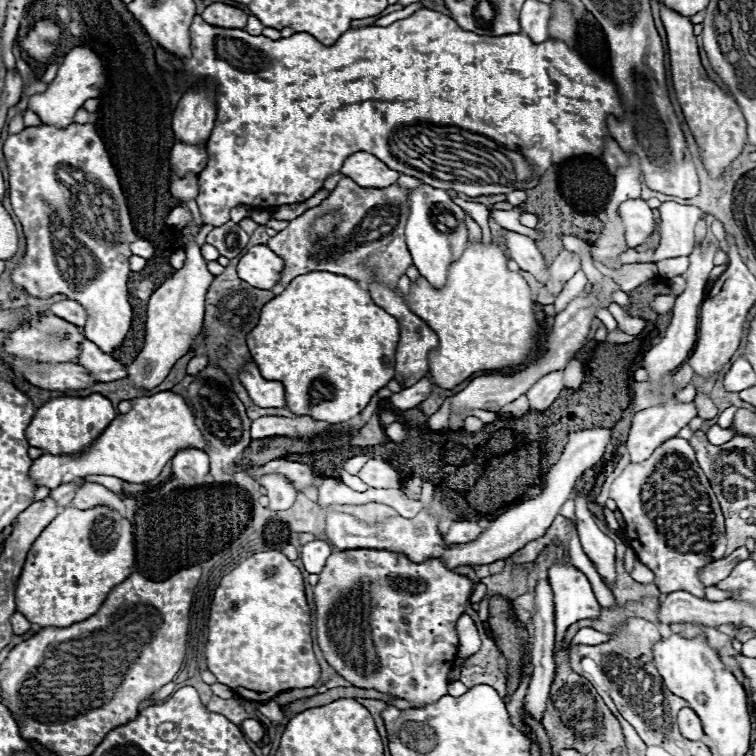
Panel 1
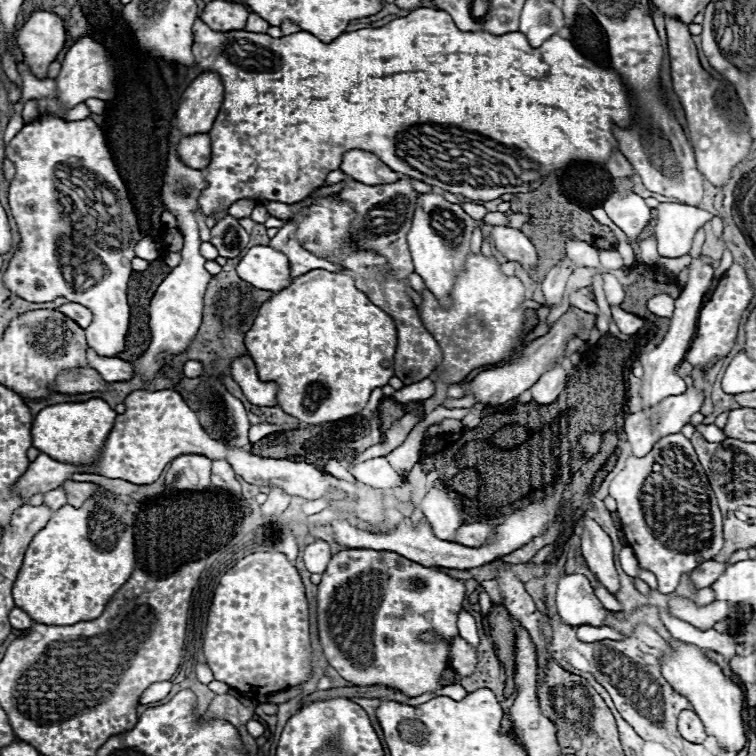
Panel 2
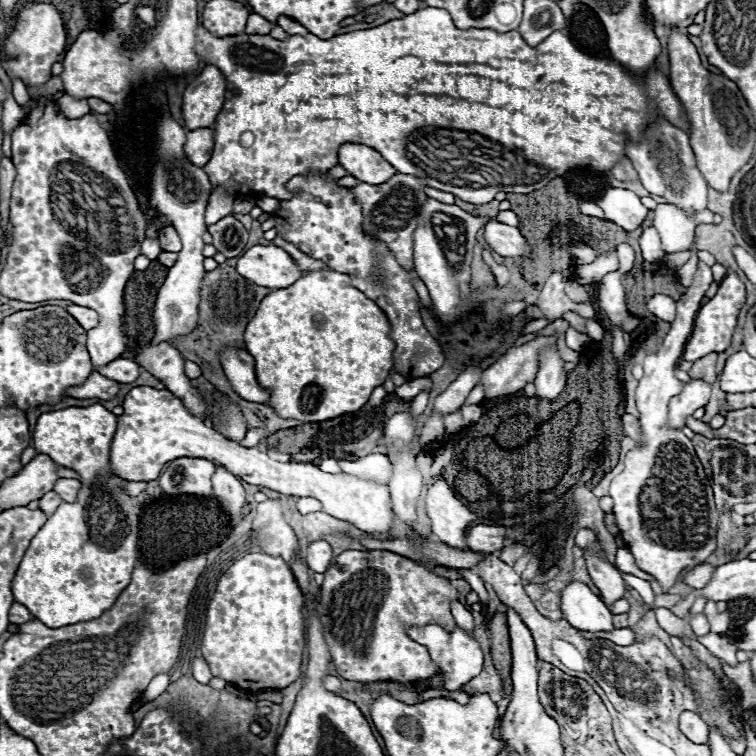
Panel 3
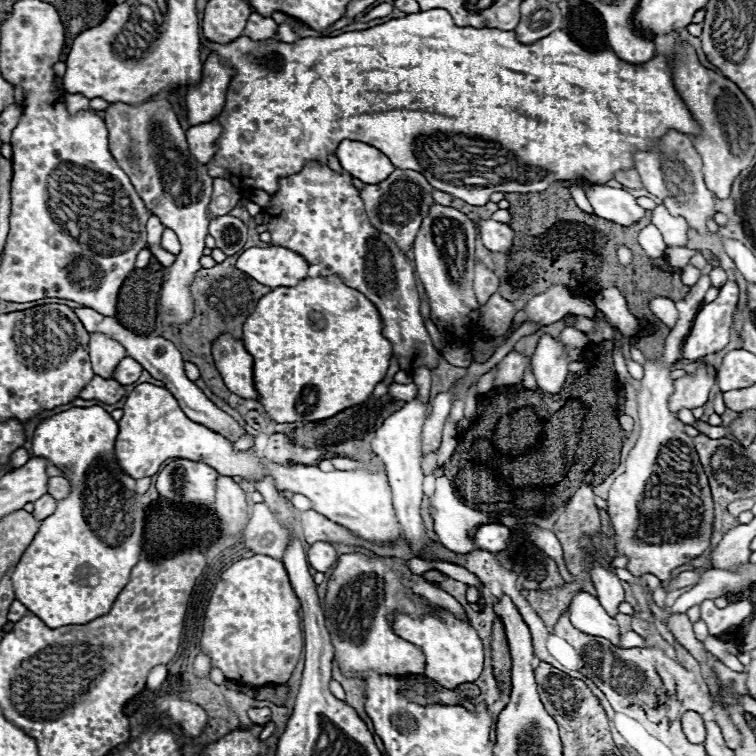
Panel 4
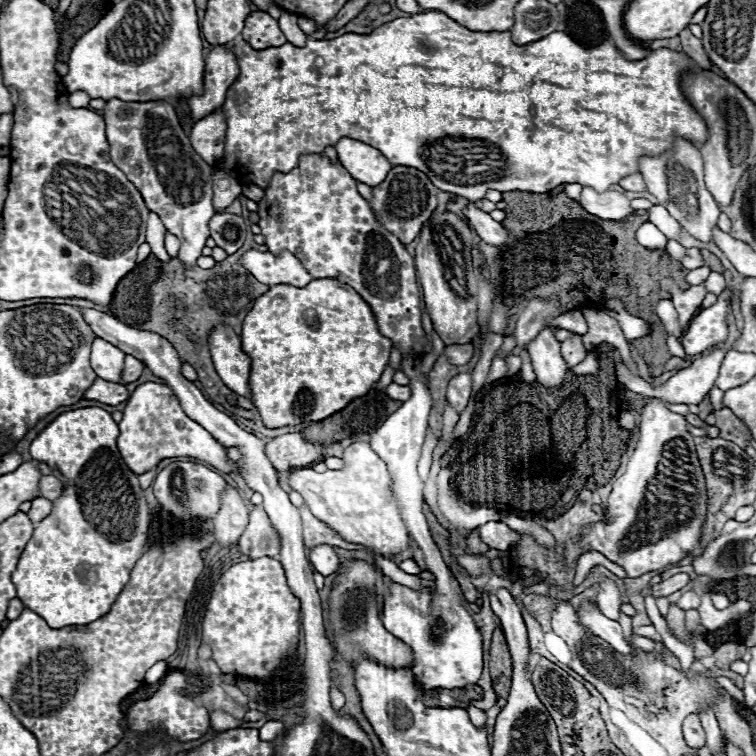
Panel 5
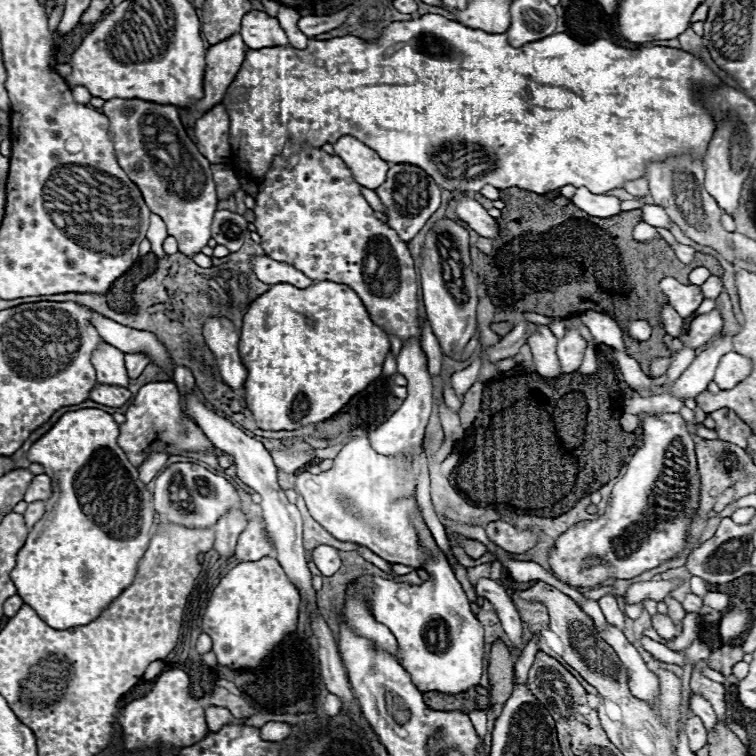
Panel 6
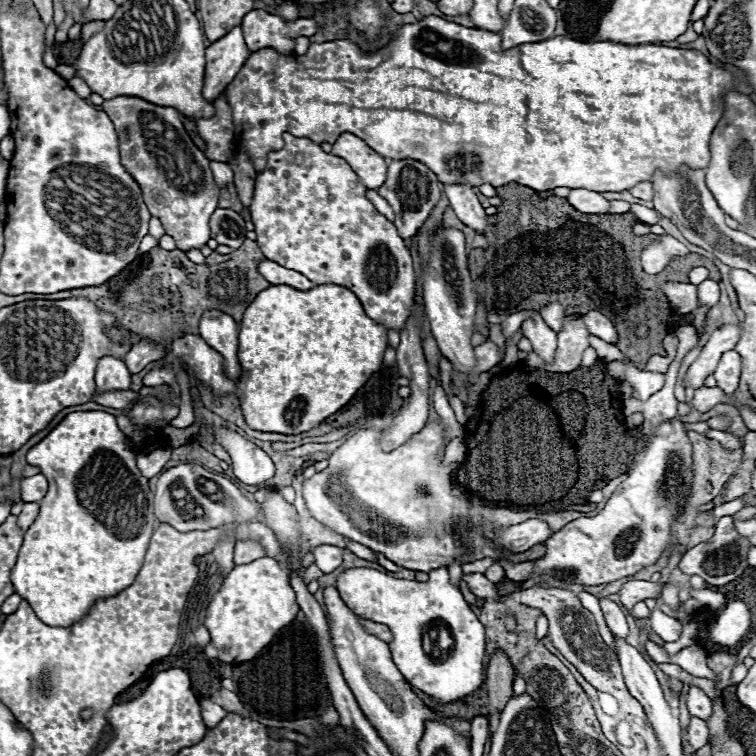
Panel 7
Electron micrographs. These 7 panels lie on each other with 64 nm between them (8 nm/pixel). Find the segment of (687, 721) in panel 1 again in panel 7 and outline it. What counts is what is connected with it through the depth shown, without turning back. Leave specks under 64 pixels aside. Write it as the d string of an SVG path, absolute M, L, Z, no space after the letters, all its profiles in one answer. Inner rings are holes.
M692 718L690 726L688 726L688 742L694 750L702 748L704 744L708 744L708 726L704 720L700 718Z

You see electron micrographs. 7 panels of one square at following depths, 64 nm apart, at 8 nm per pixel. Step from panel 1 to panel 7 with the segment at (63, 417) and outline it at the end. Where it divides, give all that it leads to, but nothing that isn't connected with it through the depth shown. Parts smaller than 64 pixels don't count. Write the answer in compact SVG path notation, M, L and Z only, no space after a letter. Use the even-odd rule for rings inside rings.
M88 410L88 412L72 412L68 414L44 440L40 440L36 446L32 446L28 450L28 464L32 466L38 466L40 472L48 478L48 494L40 500L40 514L36 518L36 522L26 530L24 534L24 544L18 552L18 562L16 566L12 568L12 584L16 588L16 592L34 608L36 616L48 624L48 626L72 626L80 620L84 620L88 616L88 610L92 610L92 606L98 602L98 600L104 600L104 598L112 598L116 596L120 590L128 588L142 562L144 562L144 554L148 550L148 542L150 542L150 536L154 532L154 496L148 488L148 480L140 474L140 470L136 468L136 460L134 460L134 452L124 444L124 432L118 428L116 424L116 418L108 412L102 412L102 410Z

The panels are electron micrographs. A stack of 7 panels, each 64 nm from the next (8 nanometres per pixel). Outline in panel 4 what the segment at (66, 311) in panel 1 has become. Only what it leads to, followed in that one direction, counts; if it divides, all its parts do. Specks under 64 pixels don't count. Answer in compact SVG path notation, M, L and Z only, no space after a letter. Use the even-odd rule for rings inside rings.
M74 308L74 312L76 312L76 316L80 318L80 322L84 324L84 328L86 328L88 332L100 332L100 330L102 330L102 332L106 332L106 334L112 334L112 336L126 348L128 356L136 358L136 362L140 362L140 364L144 366L144 370L148 370L156 380L162 380L162 382L166 384L166 388L174 394L174 398L180 402L180 408L186 412L188 418L192 418L194 422L200 422L200 424L204 424L204 426L208 426L210 430L214 430L214 432L218 432L218 434L224 434L224 436L226 436L228 440L232 440L232 442L246 434L246 430L240 428L238 422L236 422L232 416L228 416L226 412L222 412L220 408L216 408L216 406L204 396L204 392L202 392L192 380L186 378L186 374L184 374L184 360L182 360L180 352L176 350L176 346L174 346L170 340L160 338L160 336L158 336L158 338L154 338L154 336L138 336L138 334L126 330L126 328L124 328L122 324L118 324L114 318L106 318L106 316L98 314L98 312L92 310L92 308Z

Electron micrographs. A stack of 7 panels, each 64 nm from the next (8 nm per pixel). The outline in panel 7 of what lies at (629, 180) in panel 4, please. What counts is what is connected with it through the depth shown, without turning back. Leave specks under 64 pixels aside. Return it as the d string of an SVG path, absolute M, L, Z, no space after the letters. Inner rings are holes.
M638 182L632 190L628 190L632 196L642 200L652 200L652 184L650 182Z

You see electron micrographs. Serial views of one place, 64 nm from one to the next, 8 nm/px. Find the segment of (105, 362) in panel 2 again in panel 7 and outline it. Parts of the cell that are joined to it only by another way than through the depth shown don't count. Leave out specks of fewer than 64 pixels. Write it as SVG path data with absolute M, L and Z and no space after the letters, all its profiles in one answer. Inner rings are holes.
M142 340L128 350L124 362L126 362L130 374L138 374L146 364L164 358L164 352L166 352L166 348L162 344L156 344L152 340Z

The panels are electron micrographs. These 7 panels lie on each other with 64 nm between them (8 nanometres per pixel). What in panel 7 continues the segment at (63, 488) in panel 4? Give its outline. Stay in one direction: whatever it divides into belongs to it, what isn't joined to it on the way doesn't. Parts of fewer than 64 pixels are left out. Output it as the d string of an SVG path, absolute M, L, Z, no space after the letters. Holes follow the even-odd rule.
M42 474L22 480L22 500L24 502L40 502L46 492L48 492L48 480Z

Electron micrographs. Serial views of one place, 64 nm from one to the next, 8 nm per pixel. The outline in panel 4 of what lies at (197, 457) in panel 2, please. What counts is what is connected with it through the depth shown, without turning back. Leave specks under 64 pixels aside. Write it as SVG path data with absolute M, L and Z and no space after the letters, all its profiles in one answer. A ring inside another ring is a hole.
M178 458L158 474L156 490L172 504L188 502L210 508L214 504L216 478L218 472L212 470L208 464Z

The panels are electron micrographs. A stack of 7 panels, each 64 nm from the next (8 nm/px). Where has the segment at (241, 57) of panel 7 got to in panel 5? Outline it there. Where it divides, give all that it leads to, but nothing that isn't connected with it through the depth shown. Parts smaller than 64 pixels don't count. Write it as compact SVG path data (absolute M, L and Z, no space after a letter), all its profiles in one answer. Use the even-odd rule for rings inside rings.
M216 46L206 56L204 92L202 96L190 96L188 106L194 120L202 120L208 114L222 108L226 90L238 78L236 56L226 46Z

